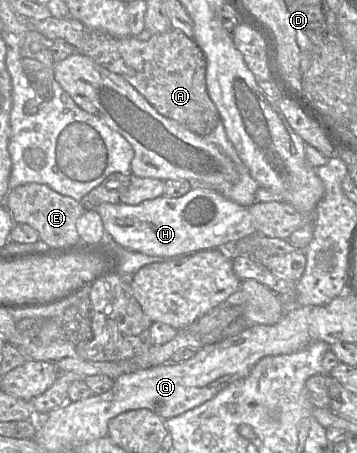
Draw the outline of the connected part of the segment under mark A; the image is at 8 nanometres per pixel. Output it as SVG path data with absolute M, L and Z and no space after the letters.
M52 16L41 20L28 20L30 30L37 31L51 41L62 39L72 45L75 52L91 58L95 63L120 75L129 82L161 115L172 119L200 136L206 136L215 128L220 119L219 112L206 88L206 59L193 38L182 31L171 29L152 36L147 41L137 37L116 38L107 33L93 30L81 21L68 17L57 19Z

